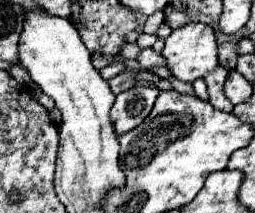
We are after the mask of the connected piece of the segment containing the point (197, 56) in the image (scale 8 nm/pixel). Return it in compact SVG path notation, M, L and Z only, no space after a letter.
M187 24L171 32L161 52L169 72L183 82L195 82L219 66L215 32L205 24Z

